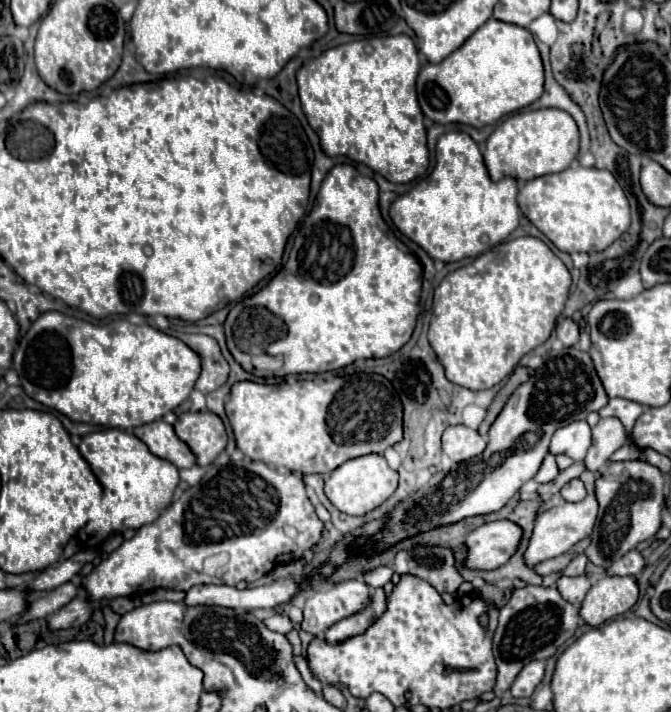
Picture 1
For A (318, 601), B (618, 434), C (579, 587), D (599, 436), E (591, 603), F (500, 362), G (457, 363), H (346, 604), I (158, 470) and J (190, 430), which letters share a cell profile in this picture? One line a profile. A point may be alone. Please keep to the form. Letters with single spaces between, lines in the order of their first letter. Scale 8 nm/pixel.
A H
B D
C
E
F G
I
J

